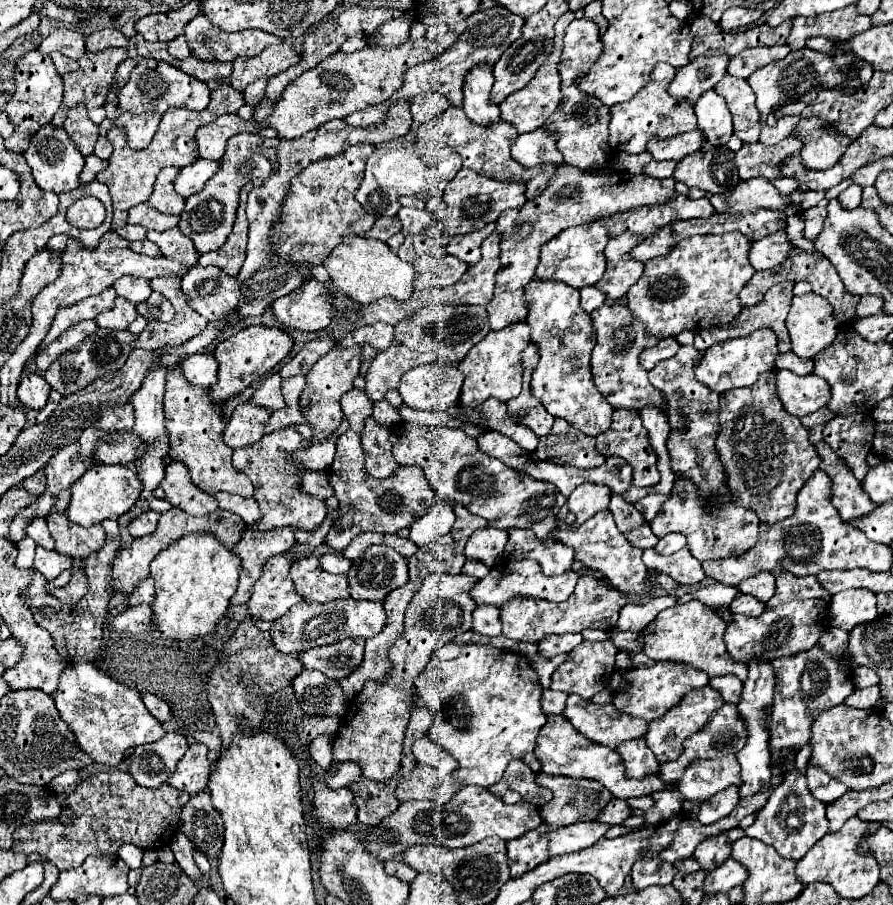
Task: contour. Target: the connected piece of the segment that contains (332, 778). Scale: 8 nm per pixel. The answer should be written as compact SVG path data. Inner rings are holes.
M342 762L326 770L326 784L330 788L342 788L348 786L350 782L356 782L360 776L362 776L362 768L356 762Z

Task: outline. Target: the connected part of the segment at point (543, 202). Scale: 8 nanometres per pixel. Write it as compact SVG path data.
M558 166L554 176L550 178L546 190L528 200L520 210L506 210L496 226L502 234L500 242L500 270L496 272L496 288L494 298L486 306L492 330L502 330L502 326L510 326L512 322L524 322L528 316L528 308L524 306L524 286L534 278L536 266L540 262L540 248L556 238L562 230L578 224L588 224L594 220L610 218L612 214L632 210L636 206L660 204L674 194L672 178L656 180L644 174L626 174L616 172L612 178L604 178L604 174L588 174L576 170L576 166Z

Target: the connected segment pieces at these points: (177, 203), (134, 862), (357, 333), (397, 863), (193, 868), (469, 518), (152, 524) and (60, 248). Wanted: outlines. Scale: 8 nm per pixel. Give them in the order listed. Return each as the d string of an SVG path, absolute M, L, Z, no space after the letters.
M164 168L158 178L156 178L156 186L154 192L150 196L150 206L154 206L158 212L164 214L182 214L184 210L184 198L180 194L176 194L174 190L174 180L178 176L178 168Z
M124 844L120 850L118 850L118 856L130 866L130 868L140 868L142 866L142 856L144 852L136 846L130 846L130 844Z
M388 324L360 326L360 328L354 328L350 334L346 334L338 344L340 346L370 344L376 350L386 350L392 344L392 326L388 326Z
M390 860L390 862L386 862L384 864L384 868L386 868L386 872L390 874L390 876L396 876L396 878L400 878L400 880L404 880L404 882L412 882L414 878L416 878L416 870L414 868L410 868L406 862L402 862L402 860Z
M178 832L170 844L172 852L174 852L174 858L178 862L178 866L184 870L186 876L194 878L194 880L200 880L204 878L202 872L198 870L198 866L194 864L194 858L192 858L192 842L184 836L184 832Z
M456 504L454 506L454 514L456 514L456 522L452 526L452 544L460 546L460 572L462 572L462 566L466 562L464 558L464 546L468 542L468 538L478 530L478 528L486 528L488 522L480 516L474 516L470 514L468 510L464 510L464 506Z
M146 510L142 512L138 518L134 518L130 524L128 524L128 532L132 538L140 538L144 534L150 534L152 530L156 530L156 522L158 522L160 514L154 512L154 510Z
M58 234L58 236L54 236L50 242L48 242L48 250L52 250L52 254L56 254L56 256L60 256L62 252L64 252L64 248L66 248L66 242L68 242L68 236L64 236L64 234Z

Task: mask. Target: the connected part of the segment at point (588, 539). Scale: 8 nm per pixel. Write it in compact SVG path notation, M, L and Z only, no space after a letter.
M610 510L598 512L596 516L592 516L588 522L584 522L576 530L556 528L552 532L552 536L558 542L574 548L574 560L582 562L586 568L592 568L592 570L600 572L602 576L606 576L616 590L630 594L630 598L646 598L652 594L652 580L648 580L648 570L642 562L642 550L628 546L628 540L616 528Z

